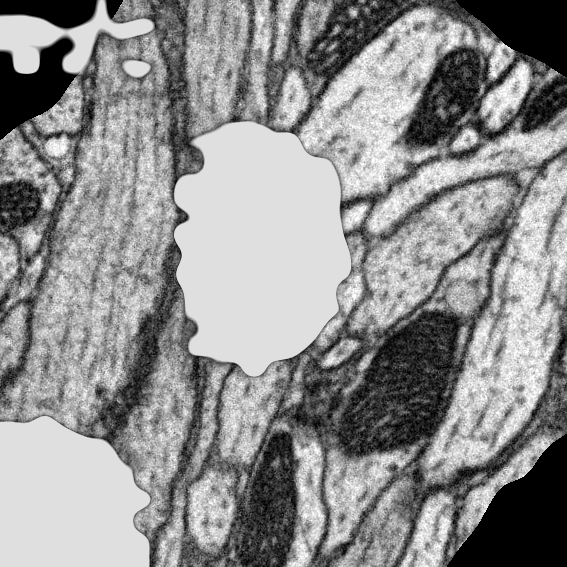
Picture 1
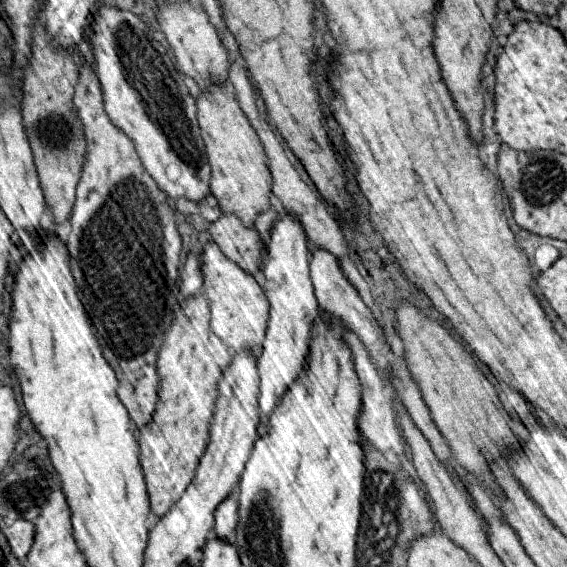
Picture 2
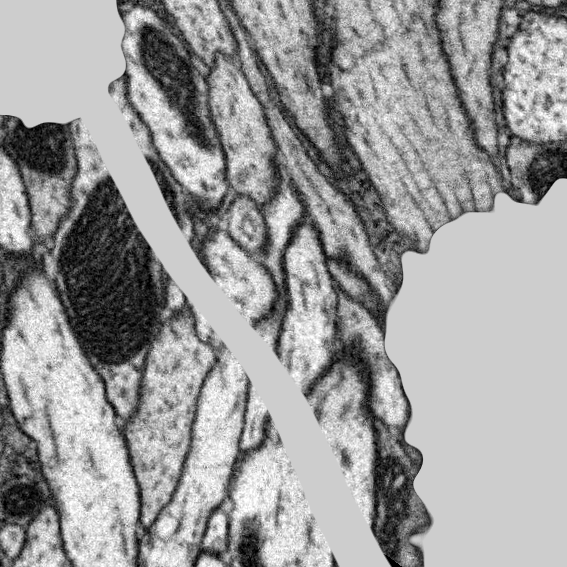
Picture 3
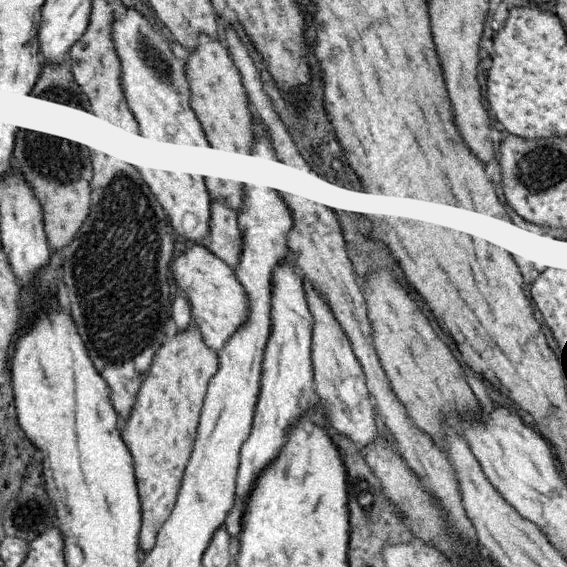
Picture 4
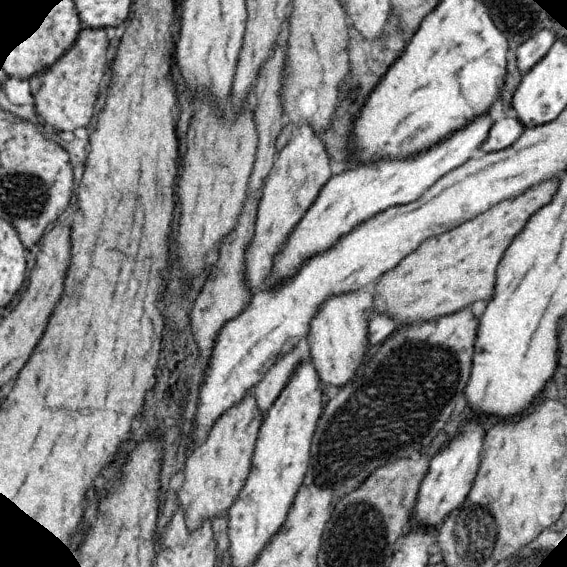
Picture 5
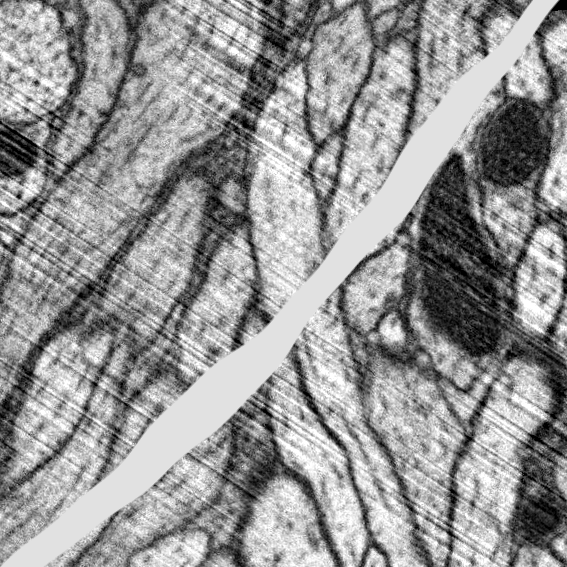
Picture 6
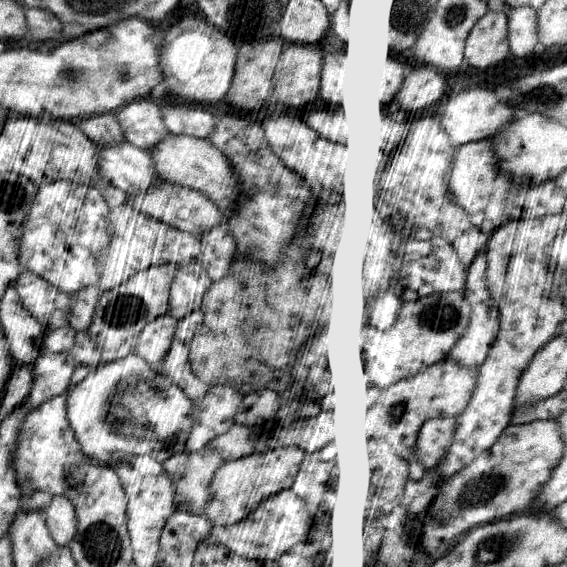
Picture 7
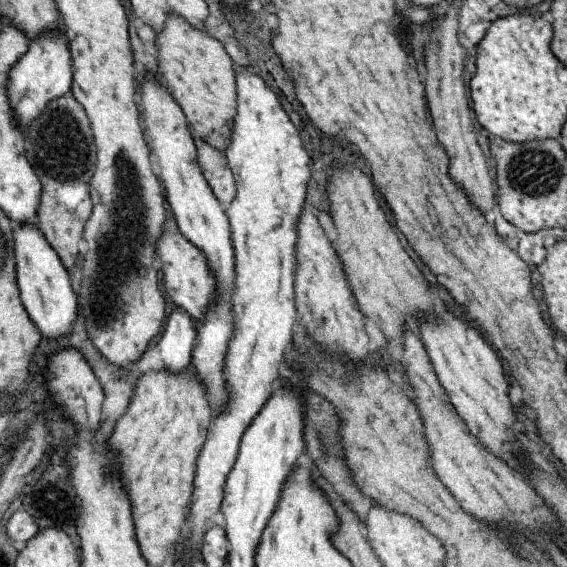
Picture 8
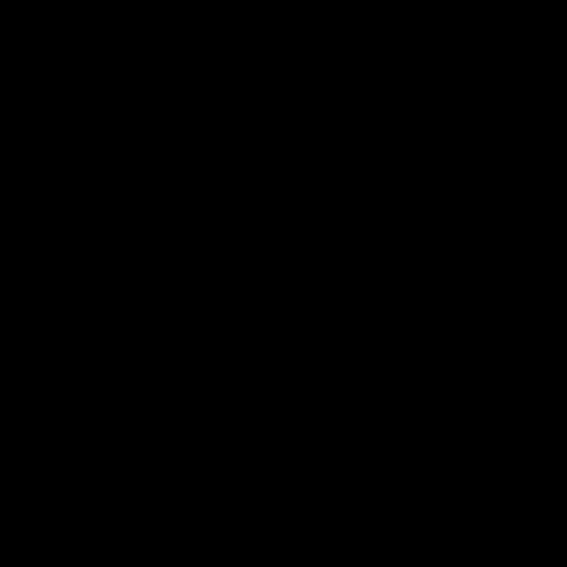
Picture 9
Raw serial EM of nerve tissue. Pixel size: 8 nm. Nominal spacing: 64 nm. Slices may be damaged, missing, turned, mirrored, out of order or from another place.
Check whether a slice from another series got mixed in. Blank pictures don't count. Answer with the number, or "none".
7

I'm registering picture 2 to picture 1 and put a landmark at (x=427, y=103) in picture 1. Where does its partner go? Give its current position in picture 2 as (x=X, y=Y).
(x=279, y=514)

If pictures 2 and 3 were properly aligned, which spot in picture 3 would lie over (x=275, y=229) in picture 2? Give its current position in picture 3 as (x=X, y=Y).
(x=291, y=220)

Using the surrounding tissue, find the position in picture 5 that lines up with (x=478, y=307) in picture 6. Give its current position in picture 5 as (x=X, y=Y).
(x=427, y=396)

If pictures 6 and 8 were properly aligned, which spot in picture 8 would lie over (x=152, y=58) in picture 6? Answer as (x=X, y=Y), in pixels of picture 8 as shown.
(x=401, y=70)

